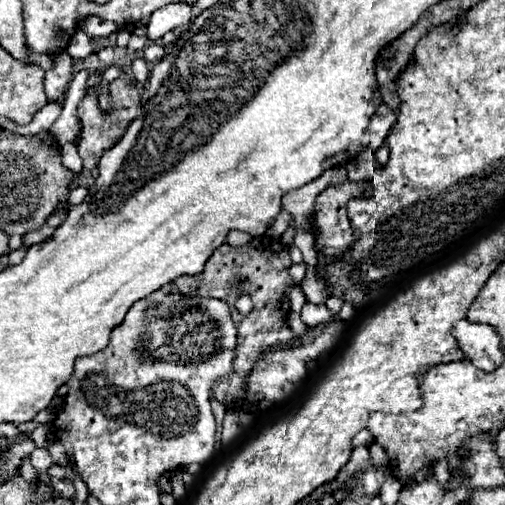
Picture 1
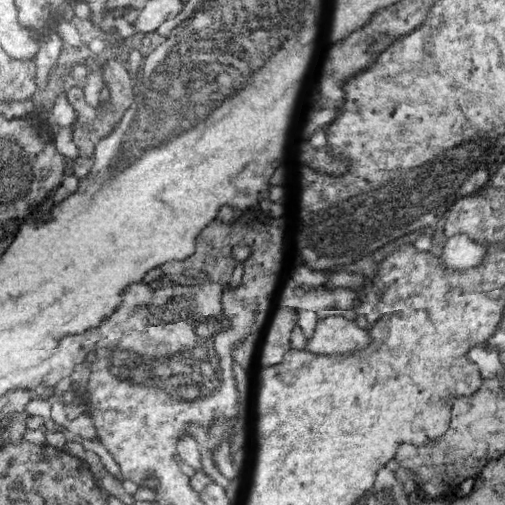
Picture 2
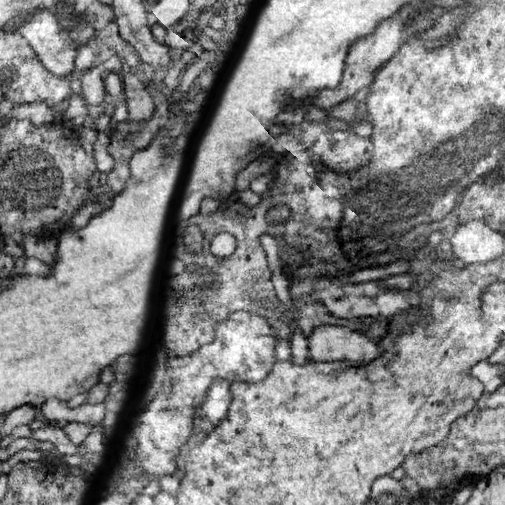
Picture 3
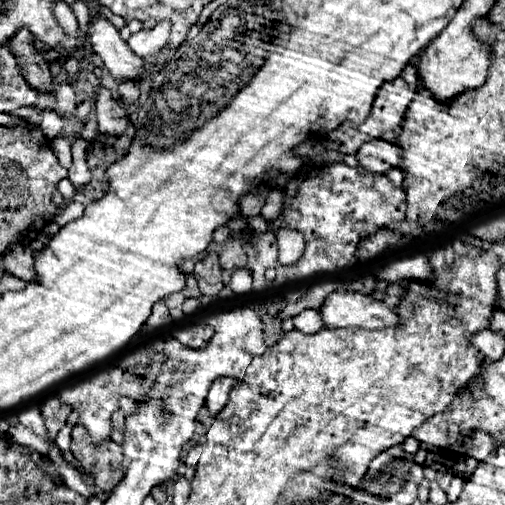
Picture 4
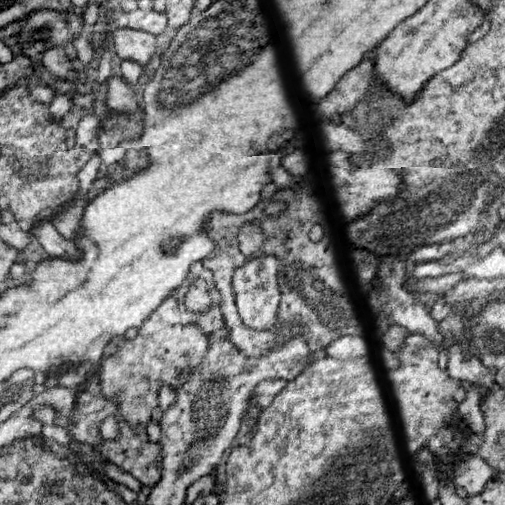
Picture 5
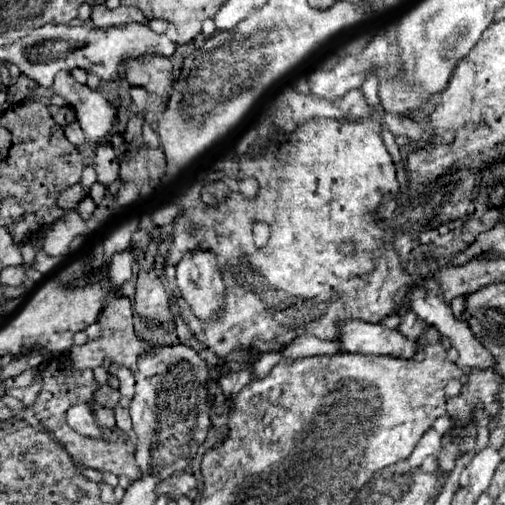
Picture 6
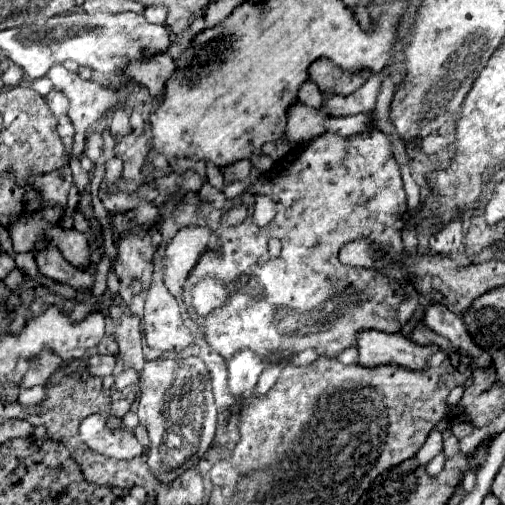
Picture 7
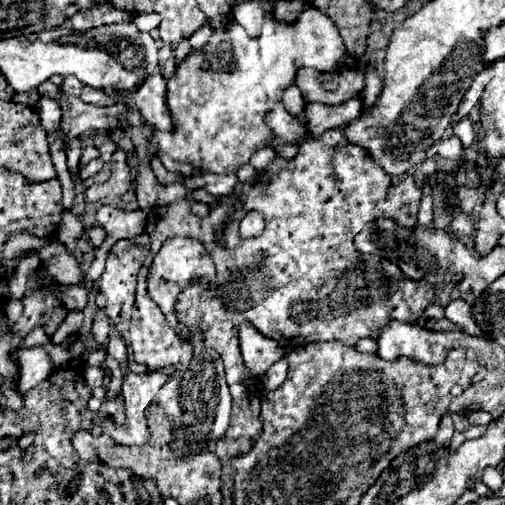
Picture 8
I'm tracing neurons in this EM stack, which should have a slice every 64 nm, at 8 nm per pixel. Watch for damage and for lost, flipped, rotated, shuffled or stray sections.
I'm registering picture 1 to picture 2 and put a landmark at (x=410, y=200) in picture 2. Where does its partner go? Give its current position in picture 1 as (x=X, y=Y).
(x=464, y=210)

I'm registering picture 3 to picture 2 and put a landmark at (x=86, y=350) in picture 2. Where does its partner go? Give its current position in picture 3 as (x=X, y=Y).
(x=93, y=370)

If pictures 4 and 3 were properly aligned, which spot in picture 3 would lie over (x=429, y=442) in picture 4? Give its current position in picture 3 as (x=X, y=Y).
(x=424, y=471)

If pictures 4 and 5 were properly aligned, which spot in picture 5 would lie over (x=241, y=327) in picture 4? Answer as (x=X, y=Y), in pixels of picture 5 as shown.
(x=294, y=328)

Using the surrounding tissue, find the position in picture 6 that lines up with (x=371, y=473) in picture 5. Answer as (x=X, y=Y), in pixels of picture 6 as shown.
(x=335, y=473)

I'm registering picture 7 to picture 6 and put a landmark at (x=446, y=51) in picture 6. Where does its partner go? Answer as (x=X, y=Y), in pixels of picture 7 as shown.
(x=458, y=67)

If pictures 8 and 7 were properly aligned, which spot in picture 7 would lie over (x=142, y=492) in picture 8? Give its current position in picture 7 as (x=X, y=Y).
(x=129, y=504)

